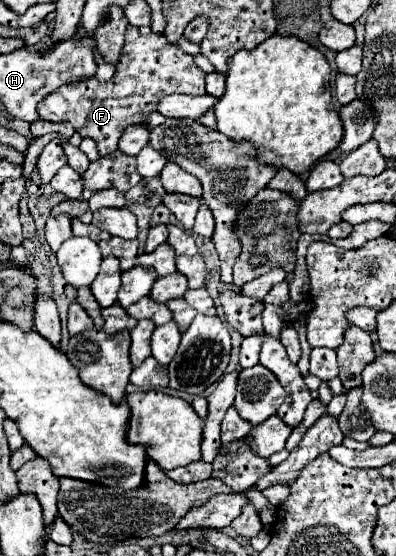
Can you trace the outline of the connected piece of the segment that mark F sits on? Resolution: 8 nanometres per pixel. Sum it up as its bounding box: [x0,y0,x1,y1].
[39,26,205,156]

